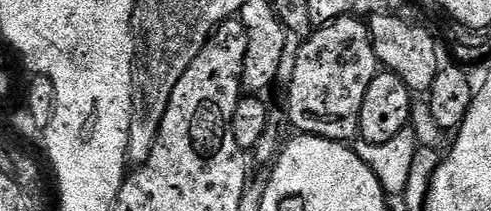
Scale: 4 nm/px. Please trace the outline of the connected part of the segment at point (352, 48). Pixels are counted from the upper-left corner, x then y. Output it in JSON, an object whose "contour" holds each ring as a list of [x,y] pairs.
{"contour":[[[357,16],[340,18],[314,29],[297,50],[295,72],[288,79],[289,122],[297,134],[310,134],[332,142],[352,143],[359,134],[359,112],[371,80],[379,72],[369,27]]]}

